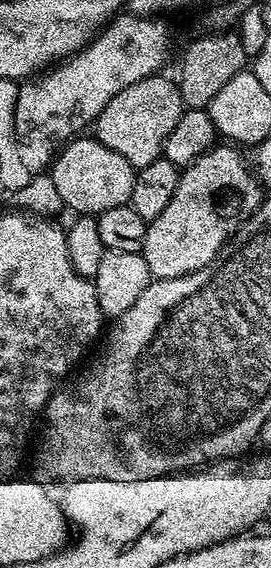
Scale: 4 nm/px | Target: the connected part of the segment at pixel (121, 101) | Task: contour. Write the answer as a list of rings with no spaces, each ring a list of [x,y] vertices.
[[[162,73],[150,75],[144,81],[136,81],[136,85],[128,85],[124,93],[116,93],[92,124],[96,138],[112,149],[112,153],[120,153],[136,169],[163,158],[164,141],[176,129],[176,121],[180,121],[184,110],[177,82],[164,76]]]

